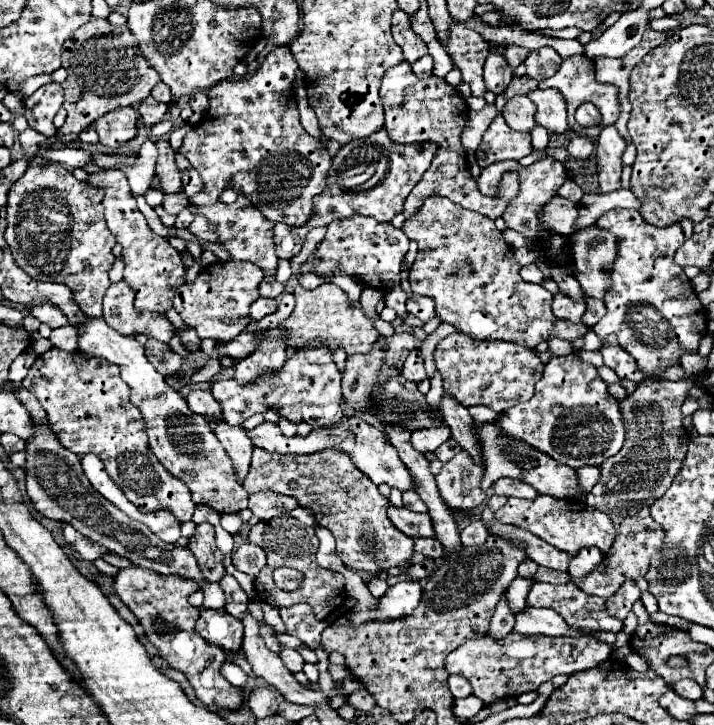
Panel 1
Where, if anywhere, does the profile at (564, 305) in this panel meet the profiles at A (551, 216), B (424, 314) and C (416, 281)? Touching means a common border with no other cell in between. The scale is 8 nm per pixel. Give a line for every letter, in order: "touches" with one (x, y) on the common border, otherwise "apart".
A: apart
B: apart
C: touches (559, 318)

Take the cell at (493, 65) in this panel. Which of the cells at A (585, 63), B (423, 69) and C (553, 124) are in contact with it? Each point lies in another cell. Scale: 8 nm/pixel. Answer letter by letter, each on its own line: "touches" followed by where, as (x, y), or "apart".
A: apart
B: apart
C: apart

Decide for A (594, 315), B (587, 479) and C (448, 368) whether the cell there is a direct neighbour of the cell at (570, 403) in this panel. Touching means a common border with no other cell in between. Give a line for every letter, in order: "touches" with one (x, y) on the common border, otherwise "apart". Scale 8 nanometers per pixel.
A: apart
B: touches (586, 465)
C: touches (532, 394)

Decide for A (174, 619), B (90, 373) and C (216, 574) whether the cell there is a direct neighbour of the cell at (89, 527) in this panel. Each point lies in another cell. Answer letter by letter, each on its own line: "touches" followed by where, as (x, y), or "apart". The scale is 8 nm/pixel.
A: touches (168, 574)
B: touches (50, 424)
C: touches (196, 561)

